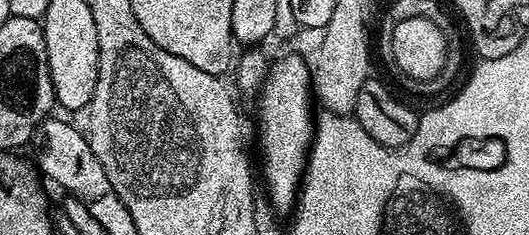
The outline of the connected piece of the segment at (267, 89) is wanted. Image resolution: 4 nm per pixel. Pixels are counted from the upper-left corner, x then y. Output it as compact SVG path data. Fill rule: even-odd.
M289 54L286 58L279 59L278 62L274 61L268 76L259 89L259 97L261 96L261 99L257 102L257 126L261 129L261 162L265 165L265 186L267 188L265 190L267 191L270 204L278 212L284 212L284 210L292 211L296 207L299 187L305 173L305 163L309 161L309 148L313 145L313 131L315 129L315 114L309 111L309 94L311 98L311 66L309 62L305 63L297 54Z

